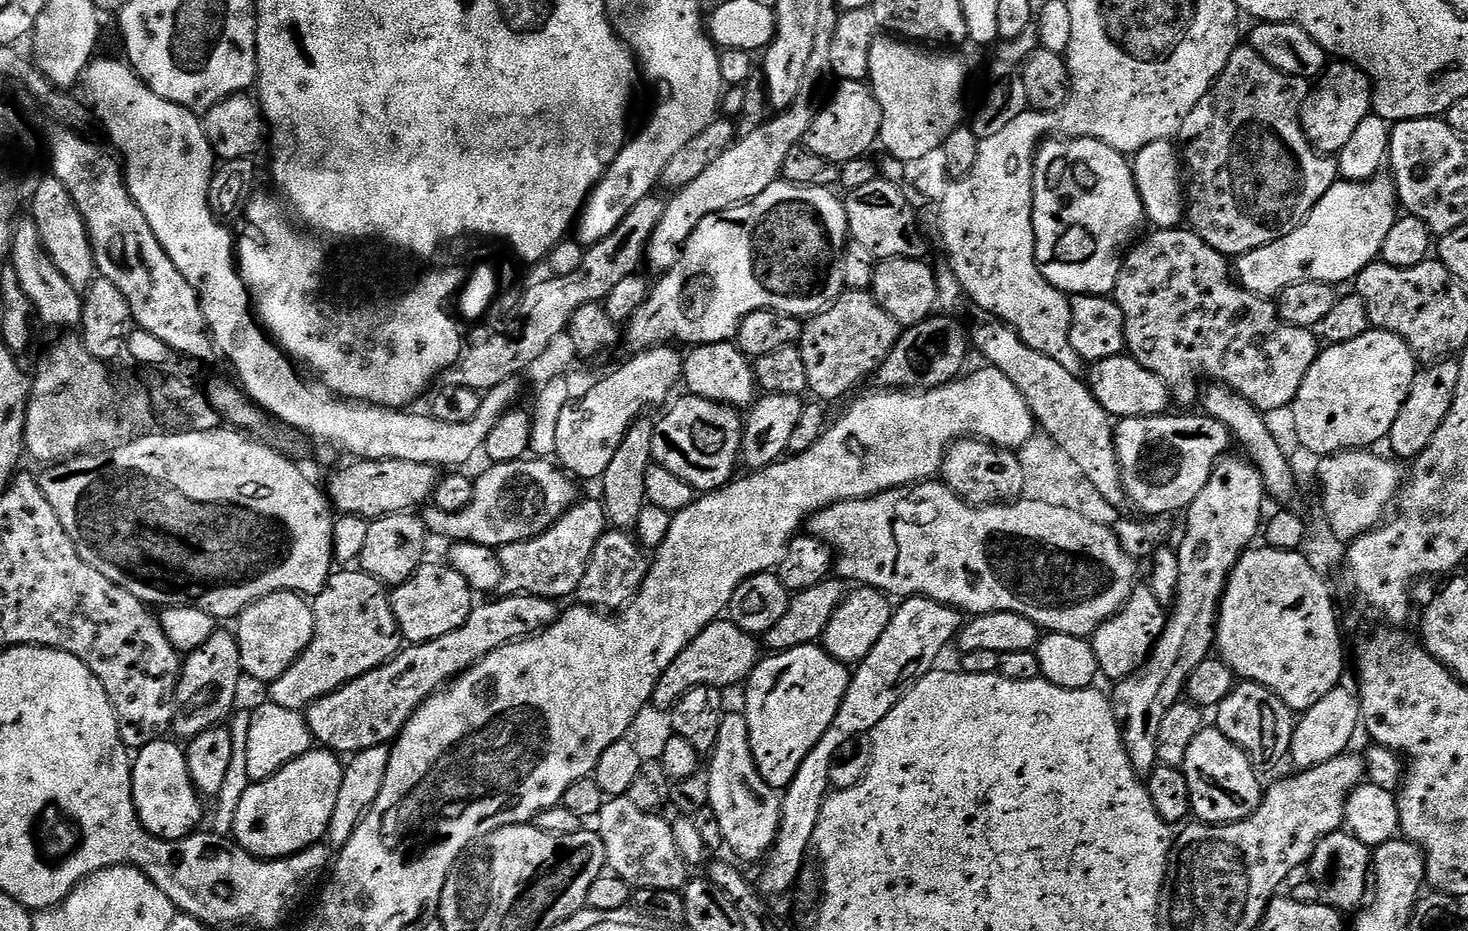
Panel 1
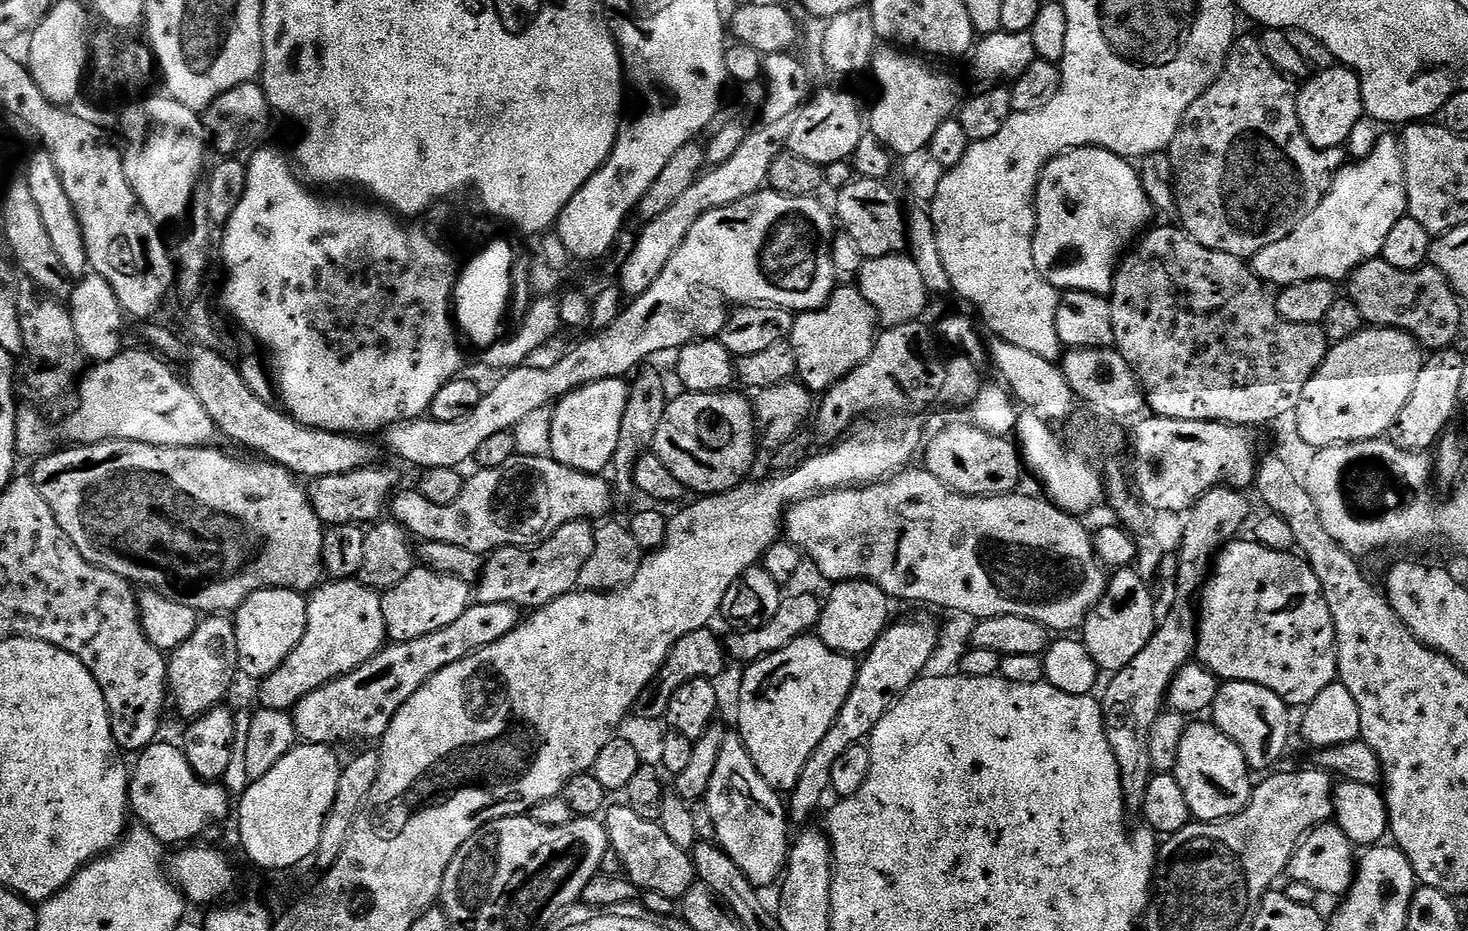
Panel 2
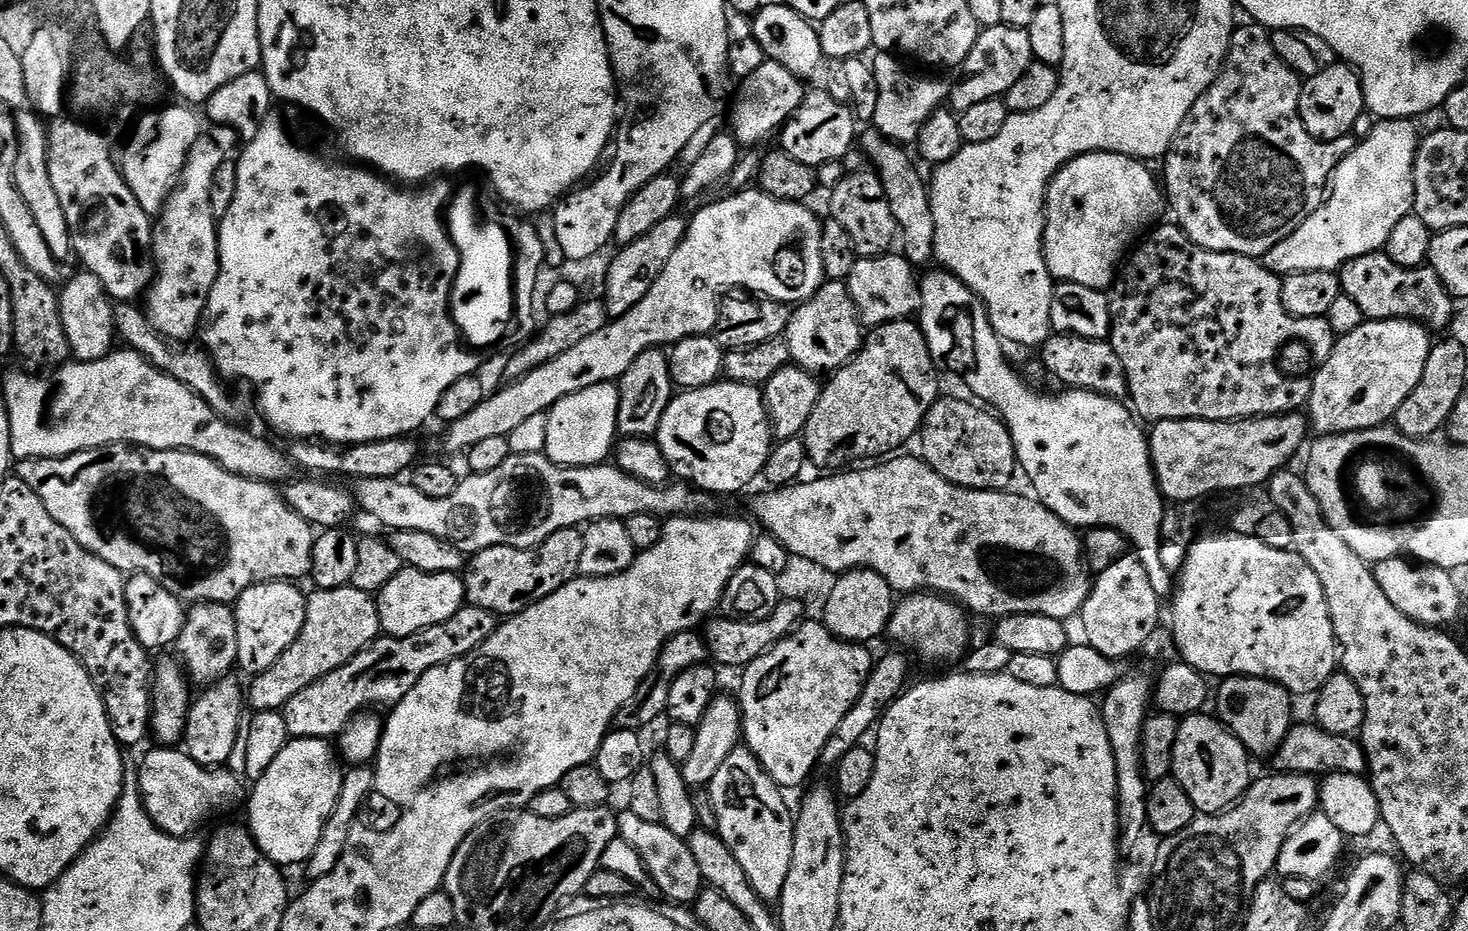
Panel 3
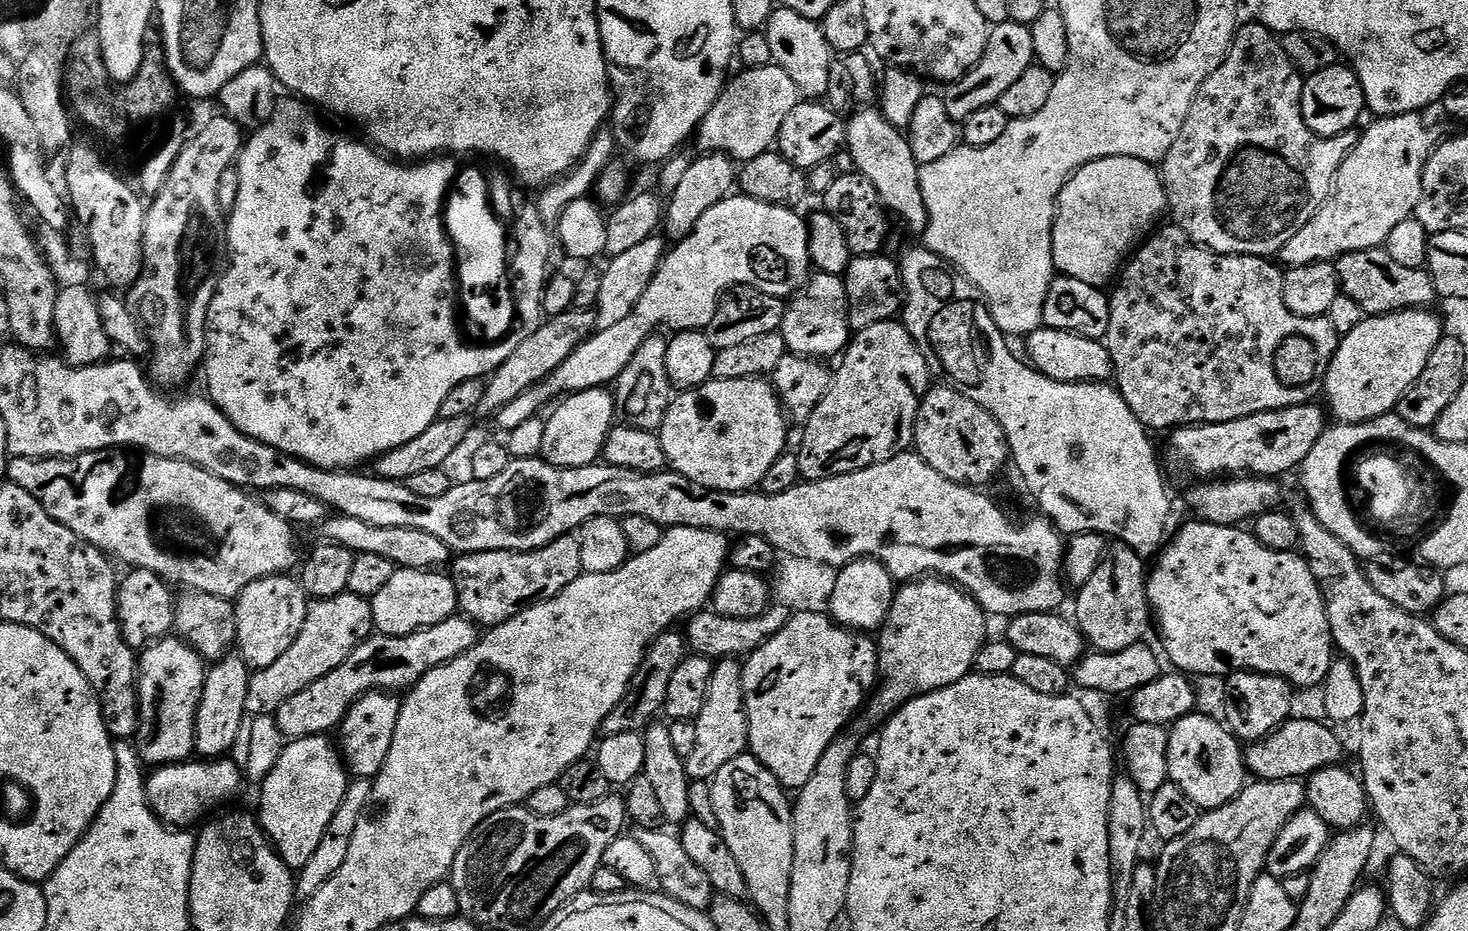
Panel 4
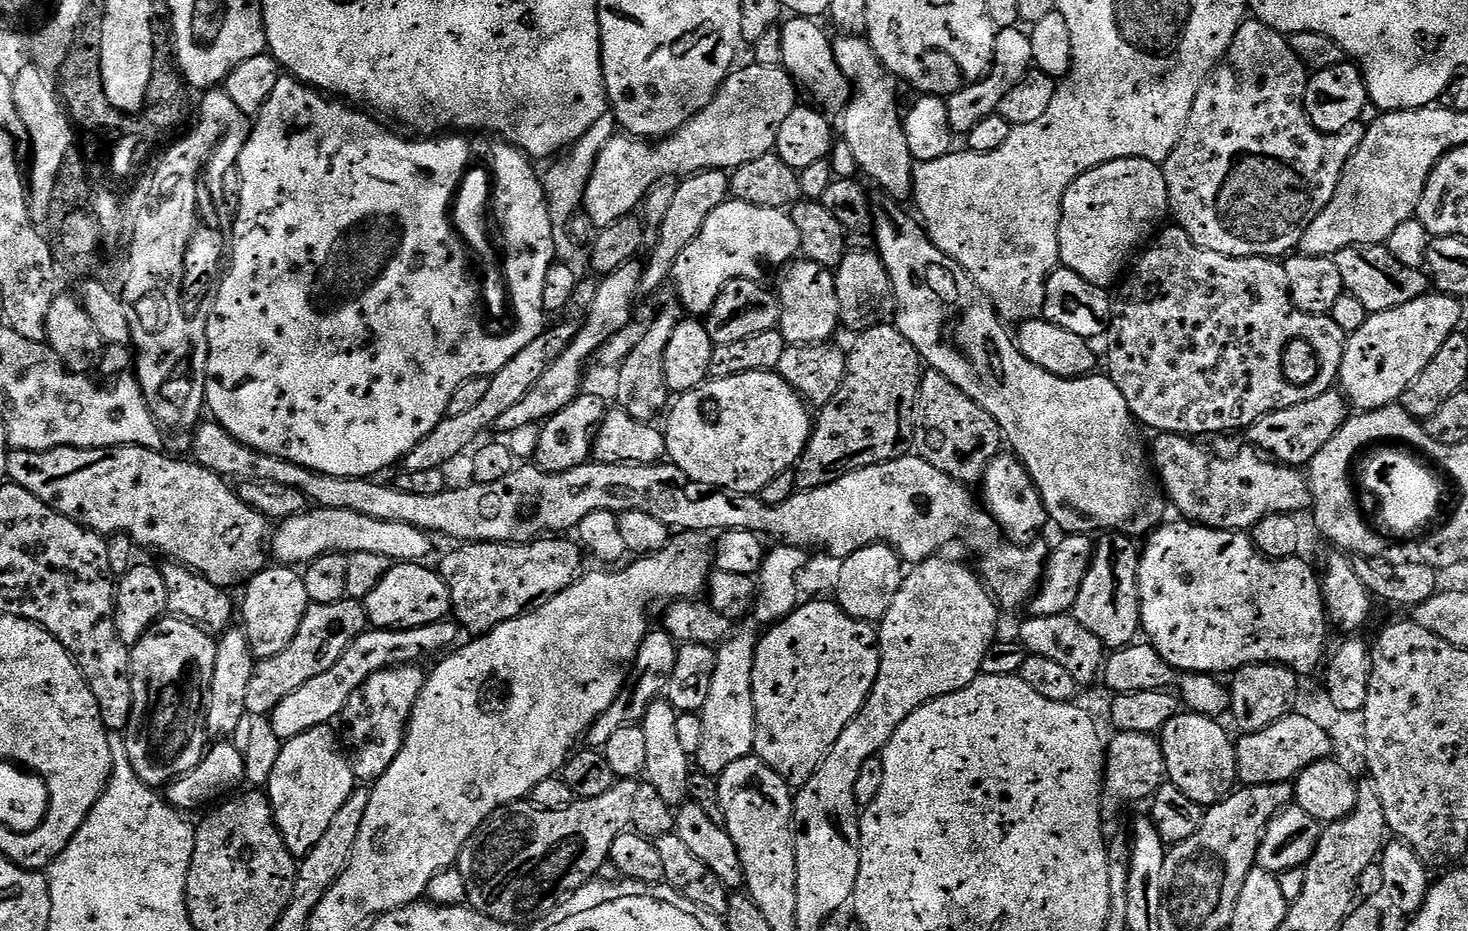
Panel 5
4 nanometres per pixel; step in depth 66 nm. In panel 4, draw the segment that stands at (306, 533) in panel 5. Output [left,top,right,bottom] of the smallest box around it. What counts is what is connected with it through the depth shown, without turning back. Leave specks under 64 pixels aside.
[322,514,450,570]

